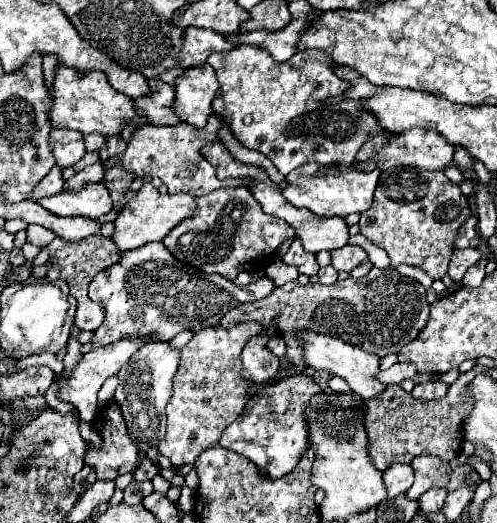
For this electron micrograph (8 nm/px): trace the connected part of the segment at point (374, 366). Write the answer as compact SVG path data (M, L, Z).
M304 332L302 342L306 342L306 350L304 350L304 360L308 366L316 368L316 370L330 370L332 374L344 378L348 382L348 386L352 388L354 394L358 394L360 398L378 398L384 390L386 384L382 384L378 380L378 372L380 372L380 356L364 352L362 348L356 348L352 344L346 344L338 338L330 338L330 336L320 336L320 334L310 334Z

